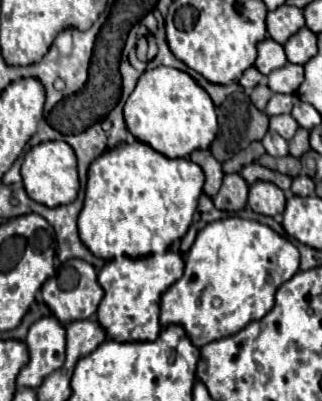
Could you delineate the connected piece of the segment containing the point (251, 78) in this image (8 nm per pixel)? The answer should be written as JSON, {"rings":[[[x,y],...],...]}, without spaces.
{"rings":[[[249,68],[249,70],[245,70],[245,74],[239,78],[239,84],[241,84],[243,88],[253,88],[253,86],[257,86],[261,80],[263,80],[263,76],[257,72],[257,68]]]}

